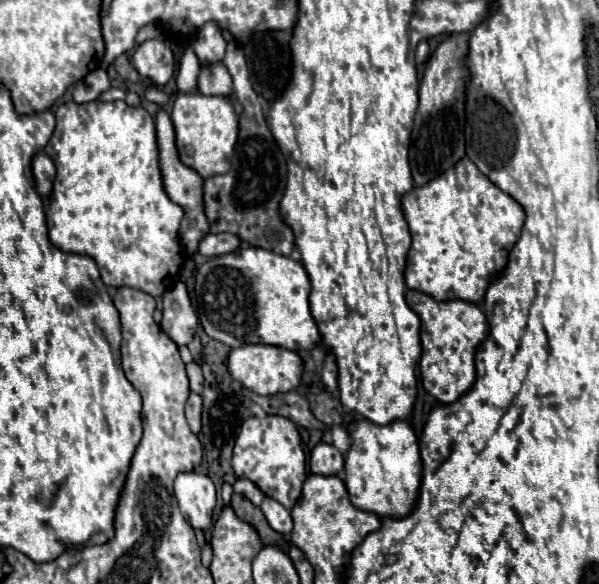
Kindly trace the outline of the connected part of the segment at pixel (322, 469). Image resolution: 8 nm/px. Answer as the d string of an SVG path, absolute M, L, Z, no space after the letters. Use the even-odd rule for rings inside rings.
M320 442L310 456L310 472L318 476L336 476L342 472L344 456L332 446Z

